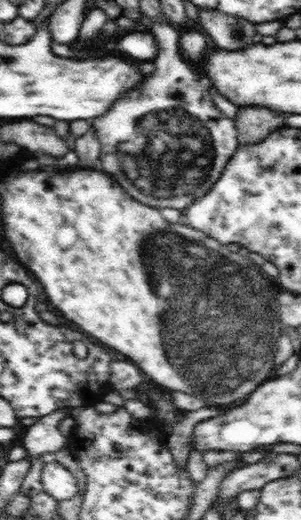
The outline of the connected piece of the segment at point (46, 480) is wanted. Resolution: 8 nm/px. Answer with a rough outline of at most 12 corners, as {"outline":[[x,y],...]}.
{"outline":[[54,460],[42,468],[43,490],[57,501],[80,492],[72,472]]}

